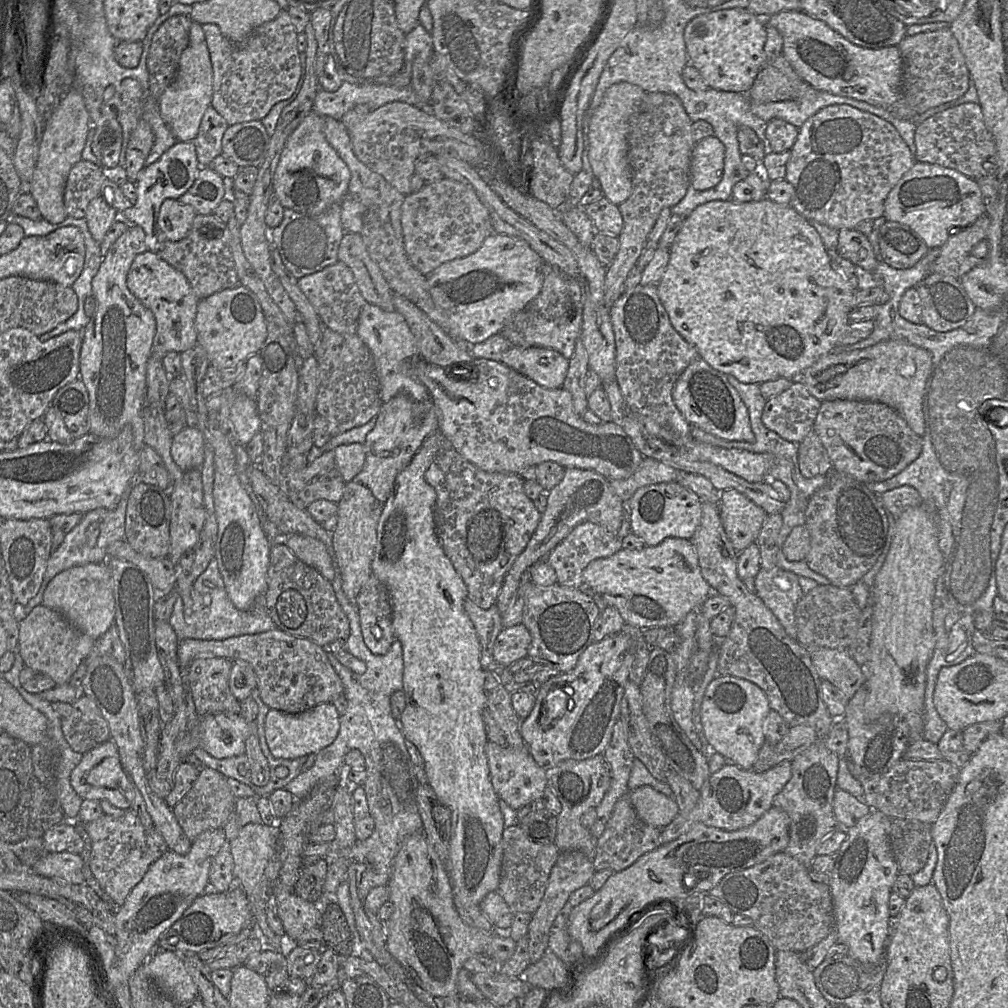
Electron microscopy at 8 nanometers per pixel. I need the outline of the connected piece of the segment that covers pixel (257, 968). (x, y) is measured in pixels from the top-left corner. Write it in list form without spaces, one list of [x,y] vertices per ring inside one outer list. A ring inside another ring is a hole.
[[[263,949],[249,956],[243,965],[260,974],[271,993],[285,991],[289,974],[286,957],[280,952]]]

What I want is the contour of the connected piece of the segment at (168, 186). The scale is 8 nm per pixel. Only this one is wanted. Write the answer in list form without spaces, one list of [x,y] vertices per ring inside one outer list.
[[[177,141],[157,161],[139,172],[135,181],[137,200],[130,208],[119,212],[119,218],[143,228],[149,251],[157,253],[159,244],[165,240],[158,225],[161,204],[165,199],[178,199],[184,194],[194,183],[200,167],[194,144]]]

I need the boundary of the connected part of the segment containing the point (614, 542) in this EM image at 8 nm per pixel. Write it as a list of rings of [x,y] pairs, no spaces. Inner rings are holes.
[[[591,521],[577,525],[546,557],[548,564],[555,570],[557,583],[580,589],[584,587],[583,570],[598,558],[613,555],[621,549],[621,540],[617,535],[606,531],[602,526]]]

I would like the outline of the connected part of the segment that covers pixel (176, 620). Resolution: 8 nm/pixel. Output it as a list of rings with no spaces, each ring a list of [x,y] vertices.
[[[214,558],[206,570],[192,584],[193,614],[186,620],[184,602],[179,596],[173,606],[168,620],[176,632],[179,641],[183,639],[225,640],[231,637],[258,634],[277,629],[266,608],[265,594],[261,595],[249,610],[240,610],[234,606],[228,597],[218,562]]]

